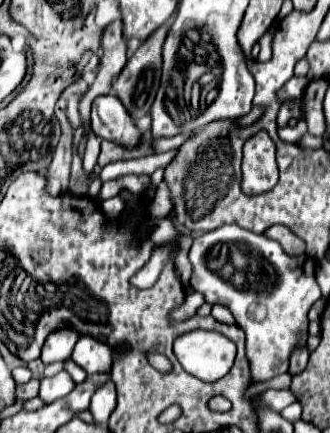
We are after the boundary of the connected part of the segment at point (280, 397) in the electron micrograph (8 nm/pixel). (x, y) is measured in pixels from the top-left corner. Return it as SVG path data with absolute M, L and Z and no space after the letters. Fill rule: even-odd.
M266 390L266 392L262 392L262 404L268 404L276 412L280 412L282 408L294 404L296 400L298 398L290 390Z

